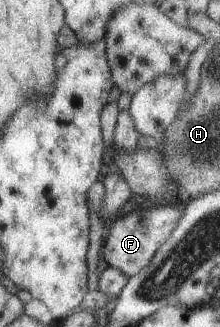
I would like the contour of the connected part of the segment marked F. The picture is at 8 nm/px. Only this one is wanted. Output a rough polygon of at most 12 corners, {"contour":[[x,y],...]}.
{"contour":[[148,203],[110,227],[108,266],[128,278],[169,239],[182,206]]}

